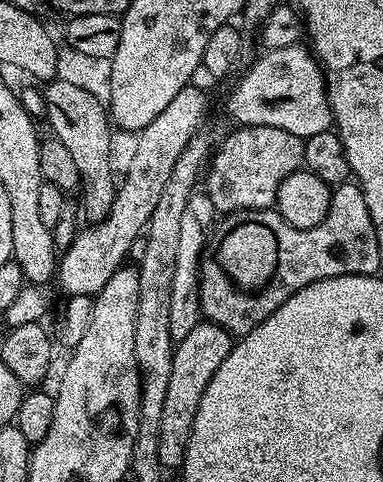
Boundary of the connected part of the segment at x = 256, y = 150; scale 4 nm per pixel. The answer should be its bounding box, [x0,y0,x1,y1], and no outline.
[207,126,304,213]

